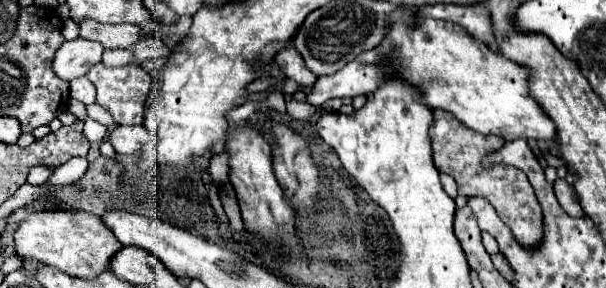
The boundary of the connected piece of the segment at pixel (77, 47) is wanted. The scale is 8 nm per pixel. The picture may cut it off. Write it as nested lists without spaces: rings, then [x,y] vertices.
[[[74,39],[74,41],[64,41],[64,45],[56,51],[52,69],[58,77],[72,81],[76,77],[86,75],[86,71],[100,61],[102,57],[102,45],[98,41],[88,41],[88,39]]]

